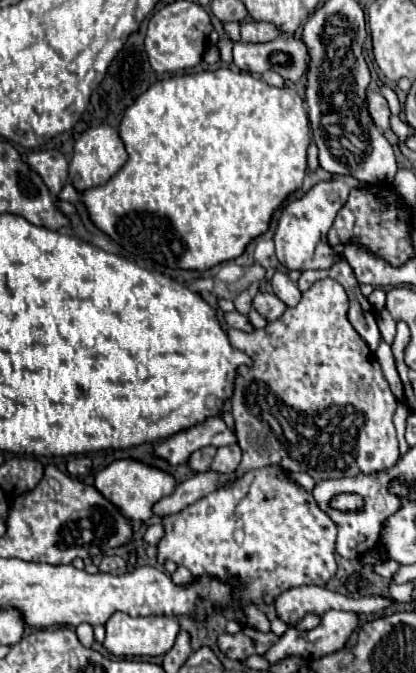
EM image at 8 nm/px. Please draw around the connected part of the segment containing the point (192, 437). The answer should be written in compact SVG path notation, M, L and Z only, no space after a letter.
M212 417L204 421L204 425L196 425L188 429L186 433L172 435L164 441L160 441L154 447L154 457L166 459L170 465L182 465L188 461L188 457L208 445L222 447L234 443L234 433L226 427L226 423L220 417Z

